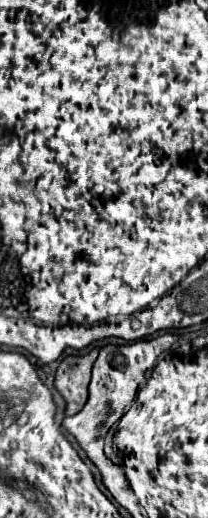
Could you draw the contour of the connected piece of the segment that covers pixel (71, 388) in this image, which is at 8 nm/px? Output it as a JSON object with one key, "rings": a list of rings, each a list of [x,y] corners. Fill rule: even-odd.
{"rings":[[[92,349],[82,357],[66,357],[58,365],[54,385],[66,399],[66,415],[74,415],[86,405],[90,369],[96,357],[98,357],[98,349]]]}

